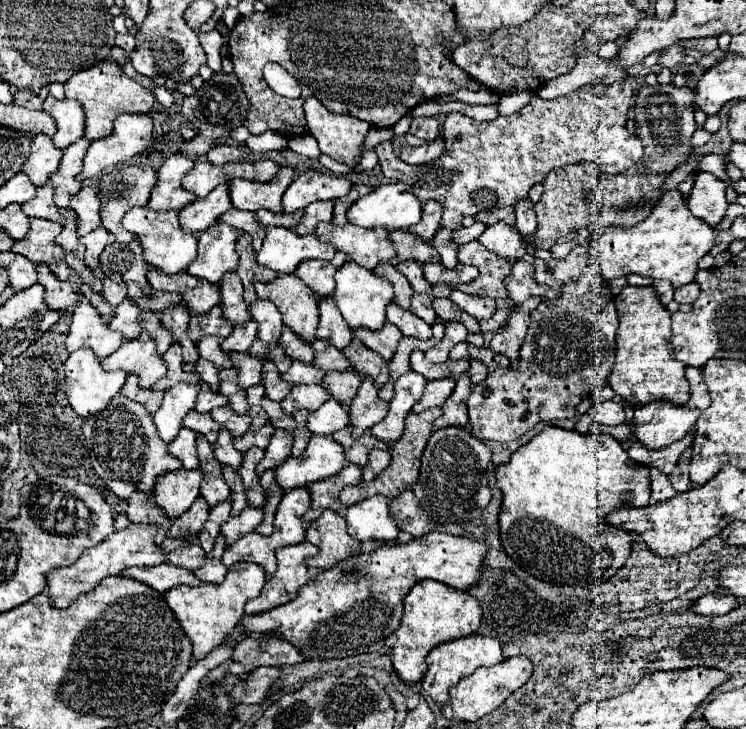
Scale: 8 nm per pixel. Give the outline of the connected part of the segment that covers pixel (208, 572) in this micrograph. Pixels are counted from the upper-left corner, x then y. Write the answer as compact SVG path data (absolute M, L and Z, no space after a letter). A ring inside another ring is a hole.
M217 537L205 565L195 571L195 577L199 577L201 583L221 583L225 579L227 567L221 565L223 551L225 551L225 541L223 541L223 537Z

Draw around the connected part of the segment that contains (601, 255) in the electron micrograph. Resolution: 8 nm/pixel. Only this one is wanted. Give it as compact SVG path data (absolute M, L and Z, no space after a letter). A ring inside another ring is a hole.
M673 189L665 193L659 205L655 205L655 213L651 213L651 217L647 217L639 225L629 229L601 229L595 243L589 241L591 263L607 281L637 273L651 279L667 279L675 289L693 283L699 269L699 259L707 255L715 245L715 229L711 229L705 221L693 217L685 203L687 201L681 197L681 193Z

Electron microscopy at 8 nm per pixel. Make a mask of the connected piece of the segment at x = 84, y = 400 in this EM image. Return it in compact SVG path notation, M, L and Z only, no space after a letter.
M79 349L75 353L69 355L67 363L65 363L65 395L67 401L71 405L71 409L81 417L81 419L89 419L95 413L107 409L107 405L111 403L111 399L121 391L123 381L127 379L125 373L103 373L99 359L89 351L89 349Z

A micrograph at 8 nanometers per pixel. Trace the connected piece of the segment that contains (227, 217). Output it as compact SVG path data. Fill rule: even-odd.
M229 209L227 213L223 213L217 223L227 223L227 225L233 225L237 231L245 231L251 235L251 245L253 245L253 251L257 253L261 249L261 241L265 237L265 229L257 225L257 217L255 213L249 213L249 211L239 211L239 209Z

